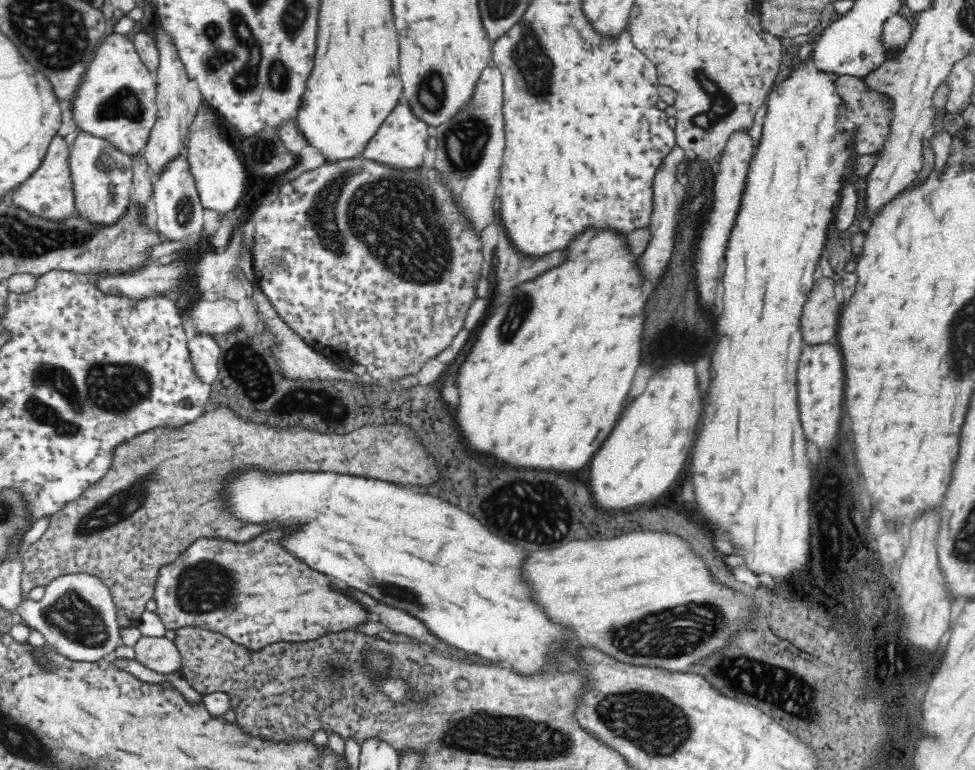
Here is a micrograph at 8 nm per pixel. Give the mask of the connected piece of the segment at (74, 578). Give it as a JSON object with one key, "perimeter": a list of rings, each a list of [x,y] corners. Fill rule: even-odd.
{"perimeter":[[[65,574],[55,578],[48,586],[45,586],[42,600],[36,602],[26,598],[22,602],[18,608],[18,620],[38,630],[51,649],[74,662],[96,662],[107,658],[107,655],[122,643],[122,628],[118,622],[115,597],[110,592],[110,587],[107,587],[101,578],[91,574]]]}

